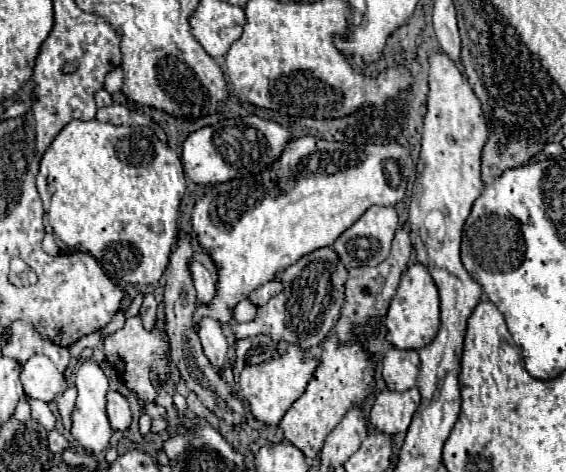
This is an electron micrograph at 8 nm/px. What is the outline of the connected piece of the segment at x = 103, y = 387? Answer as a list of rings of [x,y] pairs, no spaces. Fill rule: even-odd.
[[[89,359],[77,369],[75,389],[77,389],[77,401],[75,401],[75,407],[71,411],[71,435],[85,451],[99,455],[109,447],[109,439],[113,435],[113,429],[111,429],[107,413],[105,413],[105,395],[109,389],[107,377],[95,361]]]

